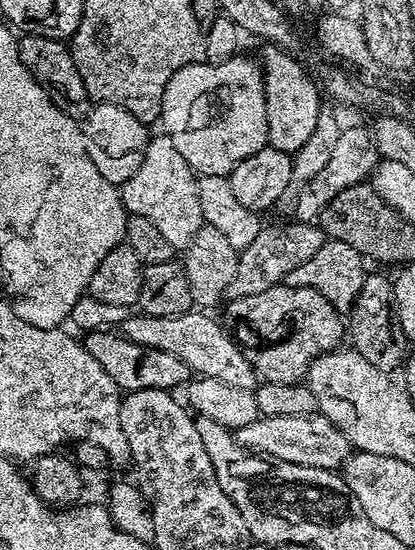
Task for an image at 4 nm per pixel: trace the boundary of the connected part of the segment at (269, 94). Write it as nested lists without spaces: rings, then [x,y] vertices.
[[[274,46],[262,49],[263,85],[265,86],[265,114],[267,115],[267,142],[270,147],[294,154],[309,142],[321,107],[321,89],[310,71],[306,72],[291,57],[290,51]]]

